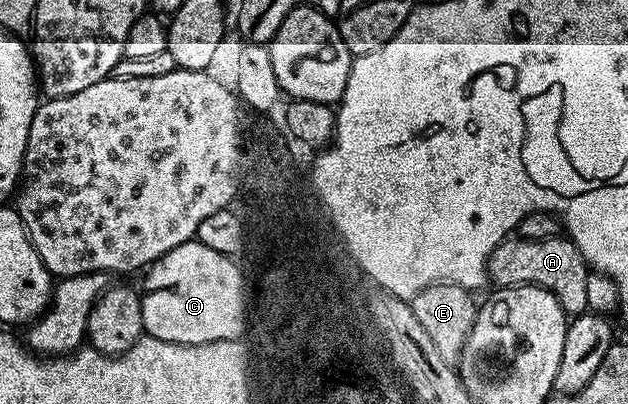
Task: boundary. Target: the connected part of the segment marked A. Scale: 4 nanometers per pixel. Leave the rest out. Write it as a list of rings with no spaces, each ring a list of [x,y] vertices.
[[[517,236],[505,238],[486,262],[486,273],[498,288],[507,286],[539,286],[550,290],[567,316],[587,313],[587,281],[591,271],[582,259],[582,253],[569,237],[548,240],[524,240]]]

